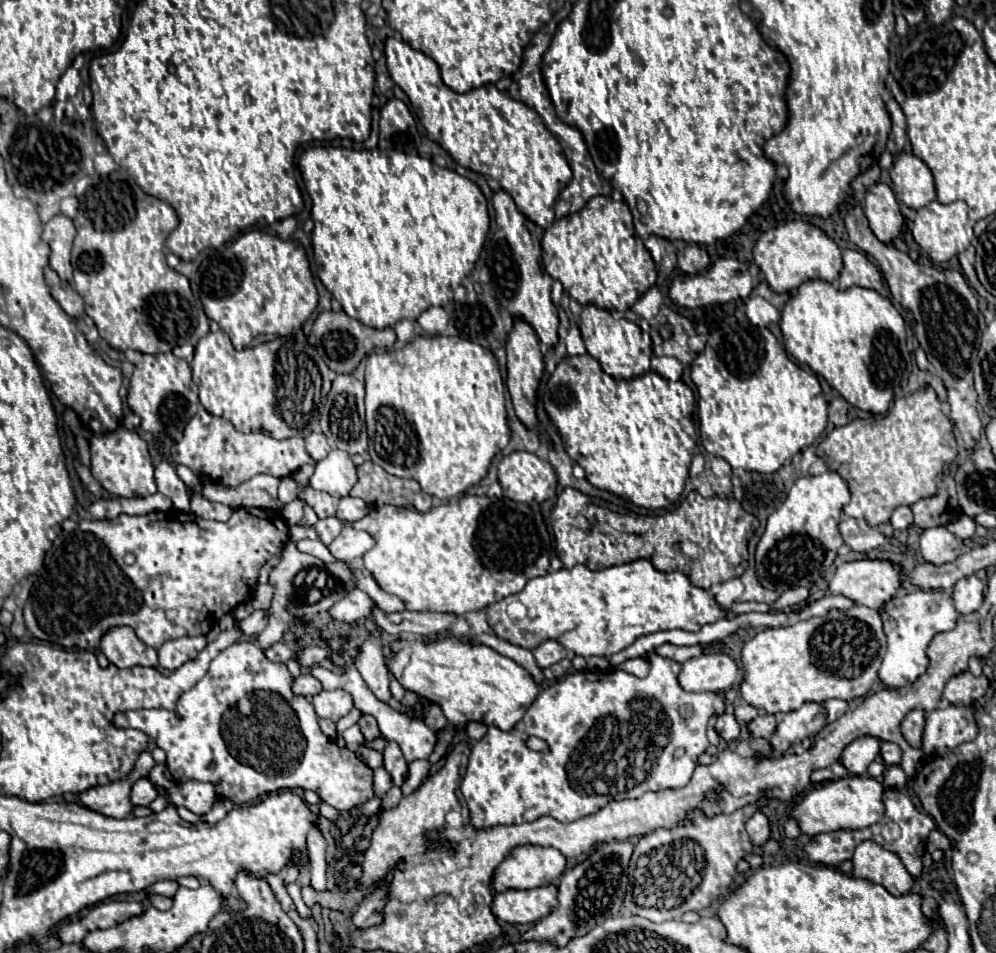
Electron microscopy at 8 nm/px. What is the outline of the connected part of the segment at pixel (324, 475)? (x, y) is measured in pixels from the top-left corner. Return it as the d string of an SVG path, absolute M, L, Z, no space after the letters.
M332 449L328 457L316 465L314 475L310 477L310 487L316 491L326 491L328 495L340 499L350 493L356 481L358 481L356 467L348 453Z

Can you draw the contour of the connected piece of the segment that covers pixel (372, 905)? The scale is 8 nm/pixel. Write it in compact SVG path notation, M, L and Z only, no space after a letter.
M386 887L376 889L370 897L364 899L364 903L360 905L360 909L352 915L352 923L360 929L364 927L372 927L378 925L382 921L382 907L384 907L384 895L386 895Z

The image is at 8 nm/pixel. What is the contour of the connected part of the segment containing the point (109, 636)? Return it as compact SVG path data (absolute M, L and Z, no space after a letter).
M116 627L110 629L100 643L102 653L108 657L112 665L118 669L128 669L128 667L158 667L158 655L152 647L142 643L134 629L130 627Z

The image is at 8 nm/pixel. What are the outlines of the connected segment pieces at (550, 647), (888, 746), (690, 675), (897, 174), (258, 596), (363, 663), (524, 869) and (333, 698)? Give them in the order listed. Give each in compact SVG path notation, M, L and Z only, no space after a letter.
M548 639L548 641L540 643L536 649L532 649L532 653L536 657L536 663L542 669L546 669L546 667L562 661L564 657L568 657L568 651L558 641L554 641L554 639Z
M884 741L880 755L882 755L882 759L884 759L886 765L900 765L900 761L902 761L902 749L896 743Z
M708 653L682 663L678 675L686 691L726 691L738 679L738 665L726 653Z
M900 153L890 171L896 199L910 209L920 209L936 199L934 177L928 165L912 153Z
M270 583L258 585L256 591L254 591L254 597L252 597L254 609L268 609L270 601L272 601L272 595L274 595L274 587Z
M374 629L368 639L358 647L358 657L354 657L354 665L360 671L362 679L366 681L368 689L380 699L386 701L390 697L388 689L388 669L386 669L386 657L380 643L380 629Z
M522 845L498 865L494 873L494 891L534 889L554 883L566 867L566 857L554 847Z
M334 689L334 691L322 691L322 693L314 695L312 705L314 705L318 717L338 721L340 717L350 713L350 709L354 707L354 701L352 701L350 693L346 693L344 689Z

